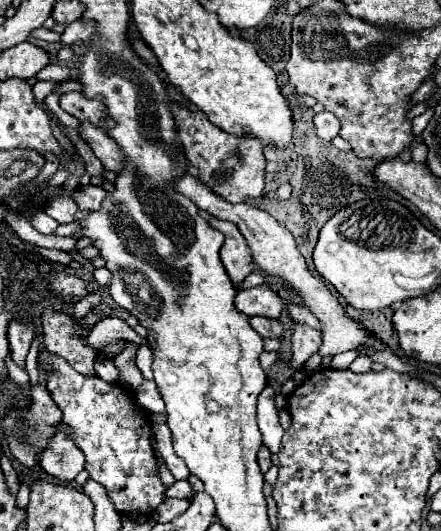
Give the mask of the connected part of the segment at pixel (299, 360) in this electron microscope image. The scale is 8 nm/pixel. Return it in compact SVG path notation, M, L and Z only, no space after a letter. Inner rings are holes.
M298 325L292 335L292 357L290 357L290 367L302 369L304 363L318 351L322 343L322 333L308 327L308 325Z

